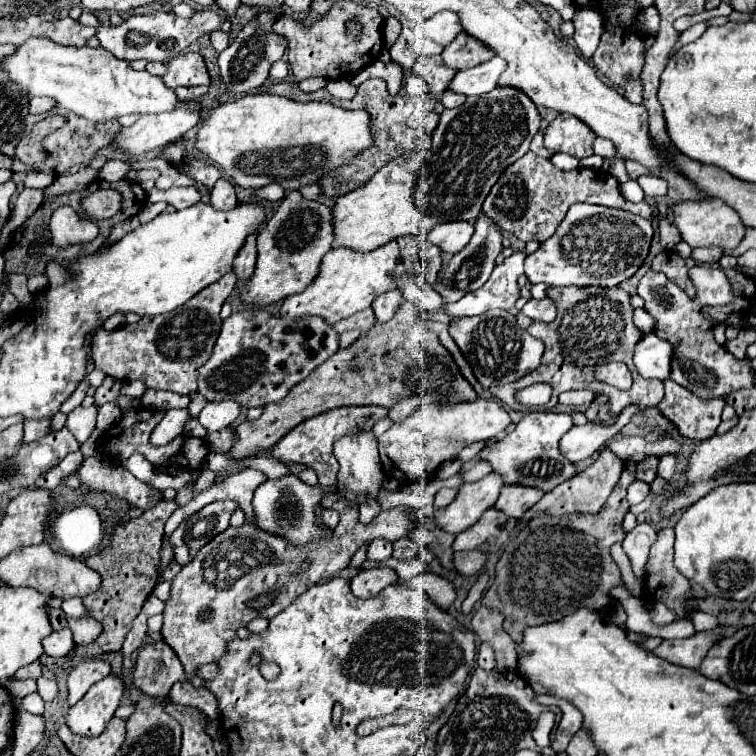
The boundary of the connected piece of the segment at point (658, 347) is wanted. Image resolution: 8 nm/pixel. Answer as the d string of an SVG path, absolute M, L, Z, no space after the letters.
M644 334L634 346L632 362L642 378L668 378L668 366L672 362L672 346L656 338L656 334Z

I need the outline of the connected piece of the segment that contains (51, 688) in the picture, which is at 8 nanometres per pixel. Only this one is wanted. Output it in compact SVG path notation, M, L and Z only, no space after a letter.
M44 676L38 678L38 694L45 702L52 701L58 694L58 686L54 680L48 680Z

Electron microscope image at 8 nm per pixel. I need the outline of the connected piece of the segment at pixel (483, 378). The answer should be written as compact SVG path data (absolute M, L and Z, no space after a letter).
M490 310L472 318L458 318L450 324L450 336L468 360L476 380L490 388L494 382L516 382L536 370L542 360L544 344L538 338L532 338L526 330L516 324L516 318L506 310Z

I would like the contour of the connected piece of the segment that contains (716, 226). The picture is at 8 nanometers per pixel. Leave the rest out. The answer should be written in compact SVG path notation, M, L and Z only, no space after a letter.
M710 198L706 202L682 202L674 206L674 226L680 230L682 240L690 244L690 248L702 248L702 246L720 246L726 252L734 250L740 240L744 238L744 224L736 210L732 210L726 202L718 198Z

